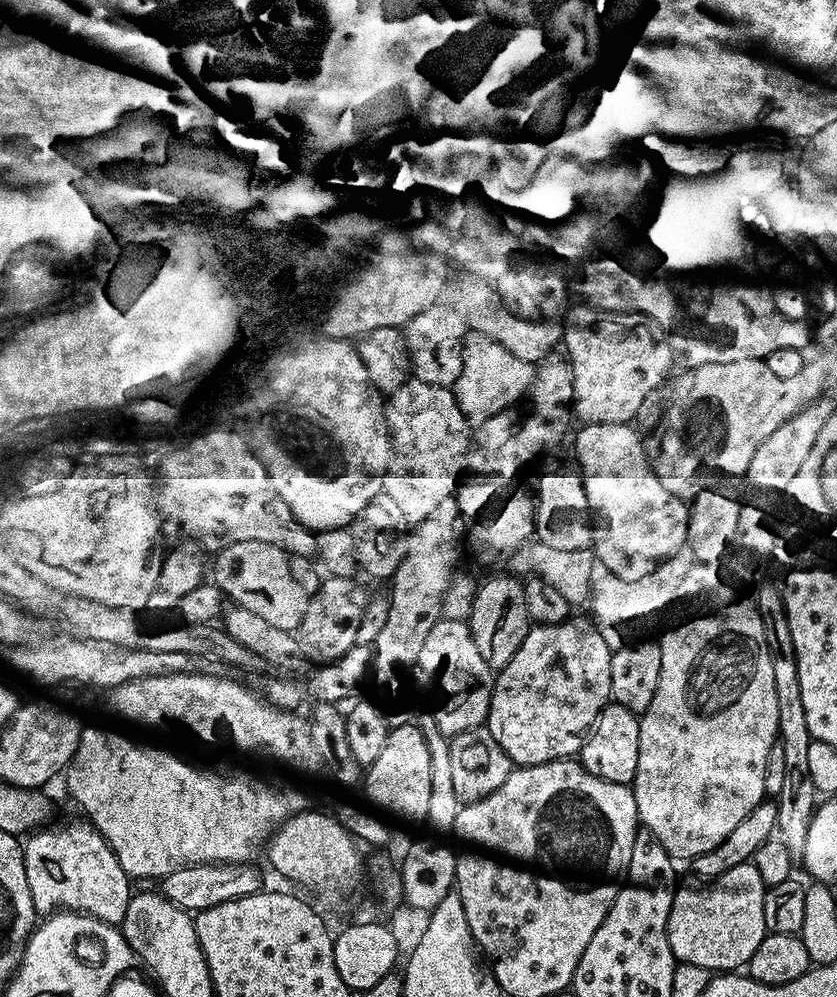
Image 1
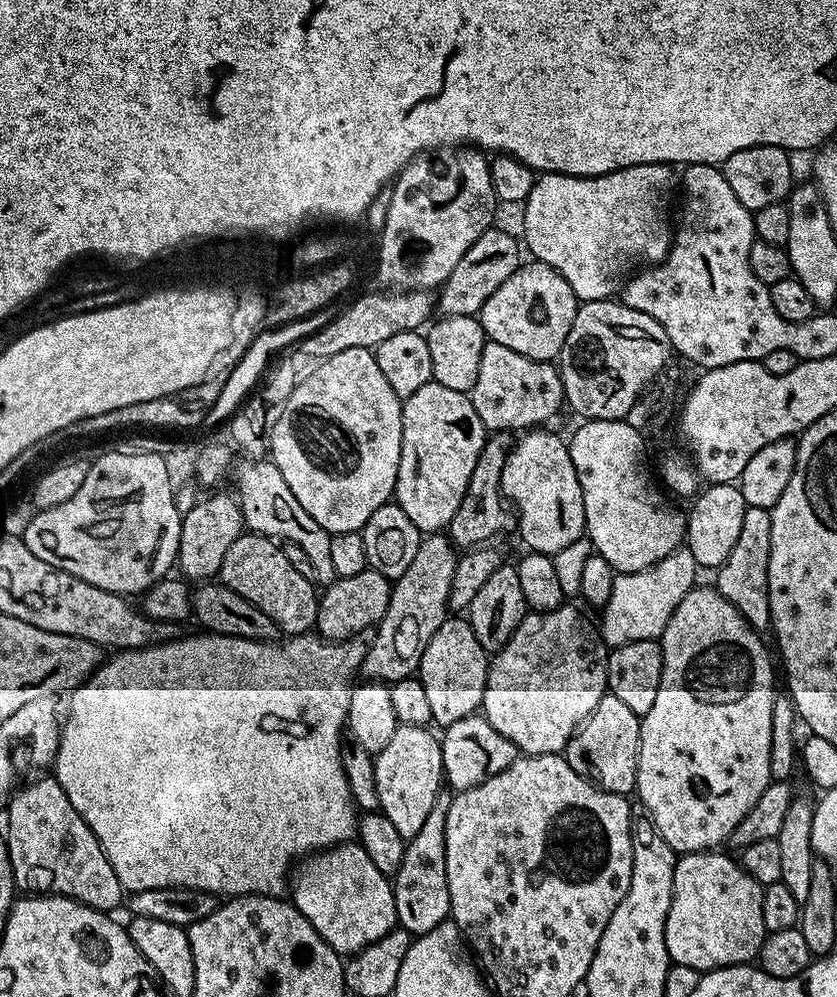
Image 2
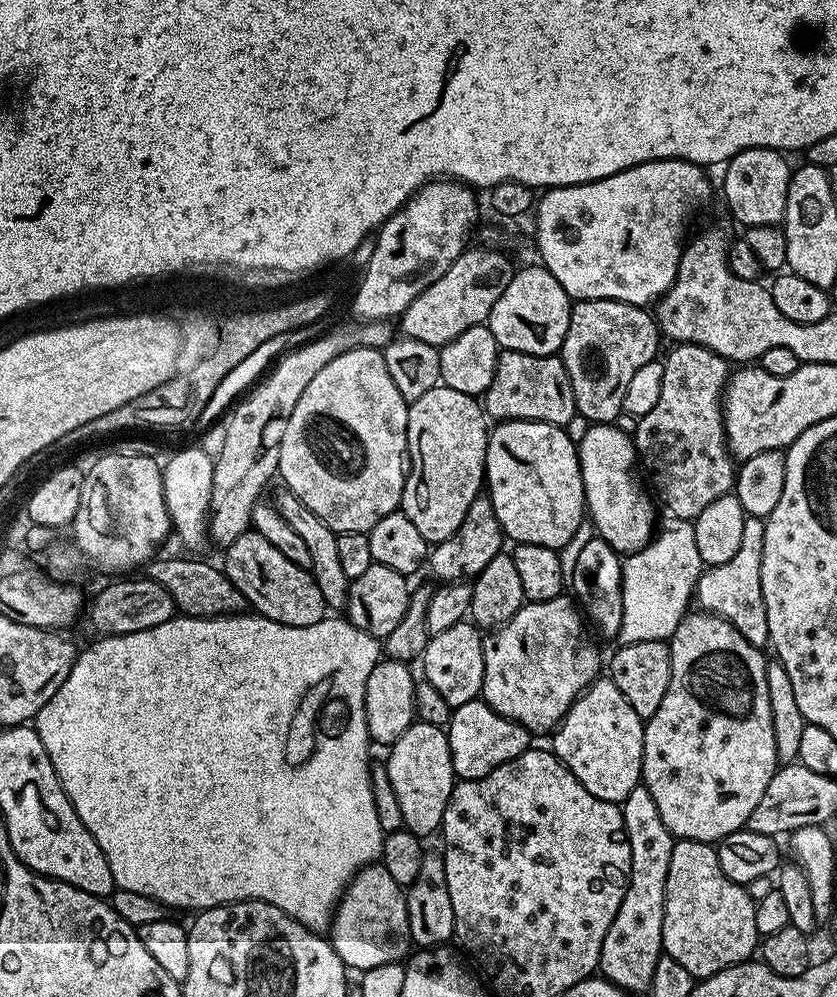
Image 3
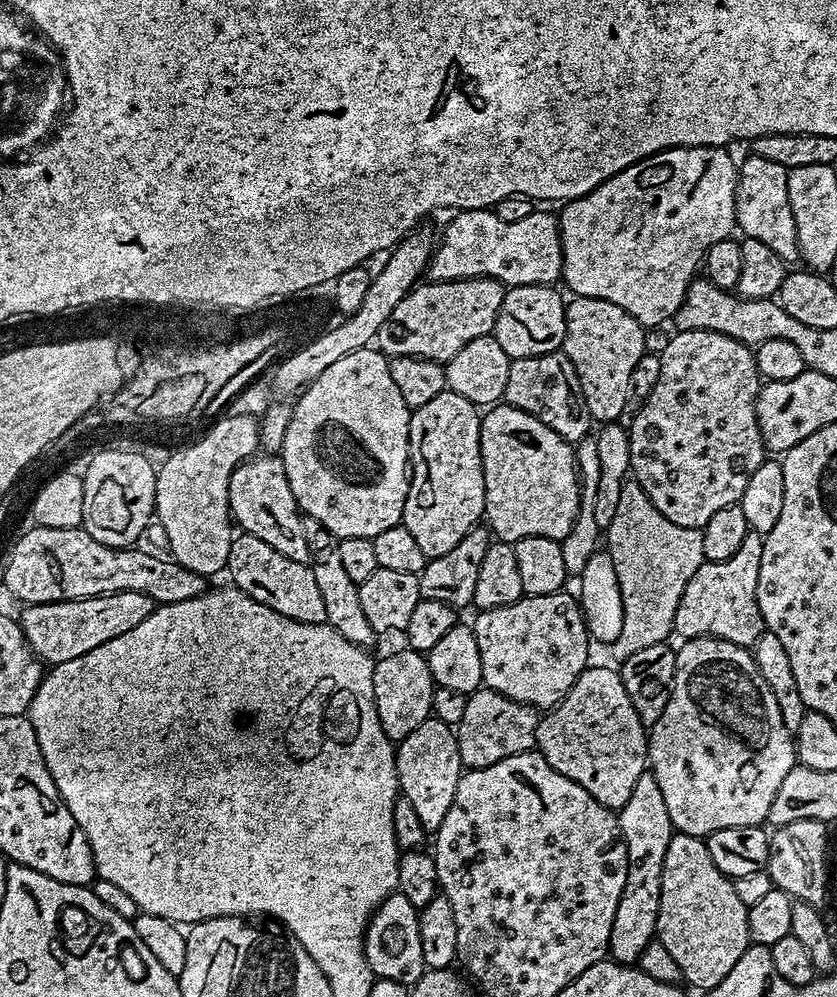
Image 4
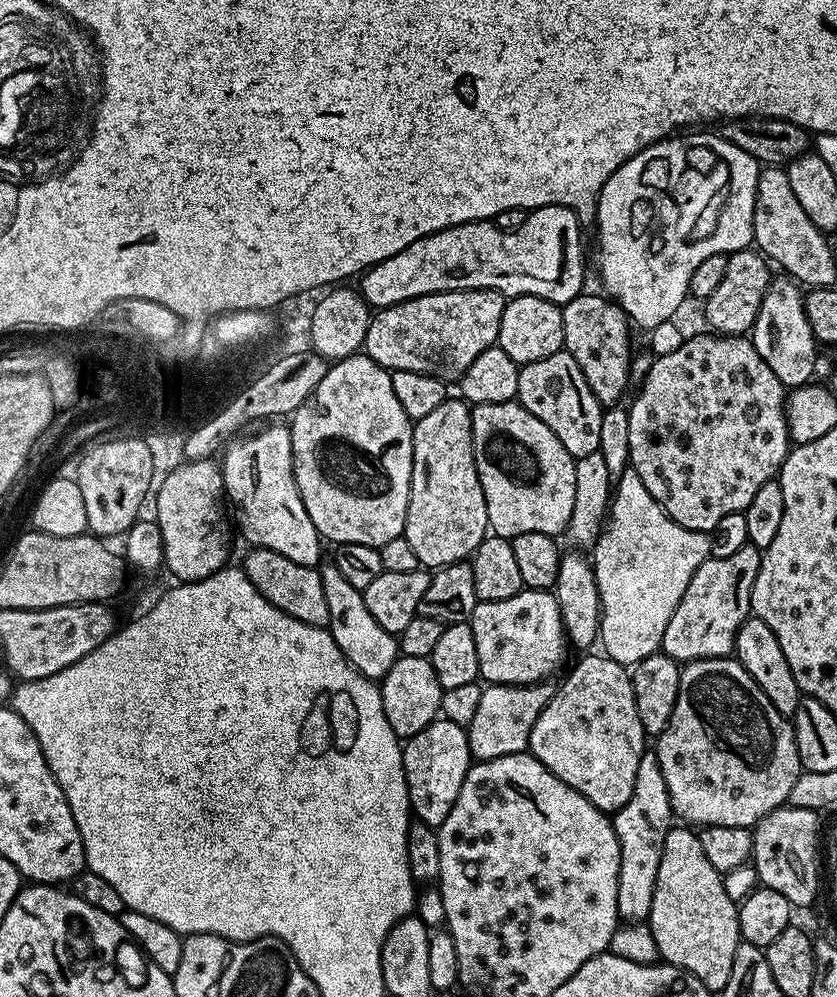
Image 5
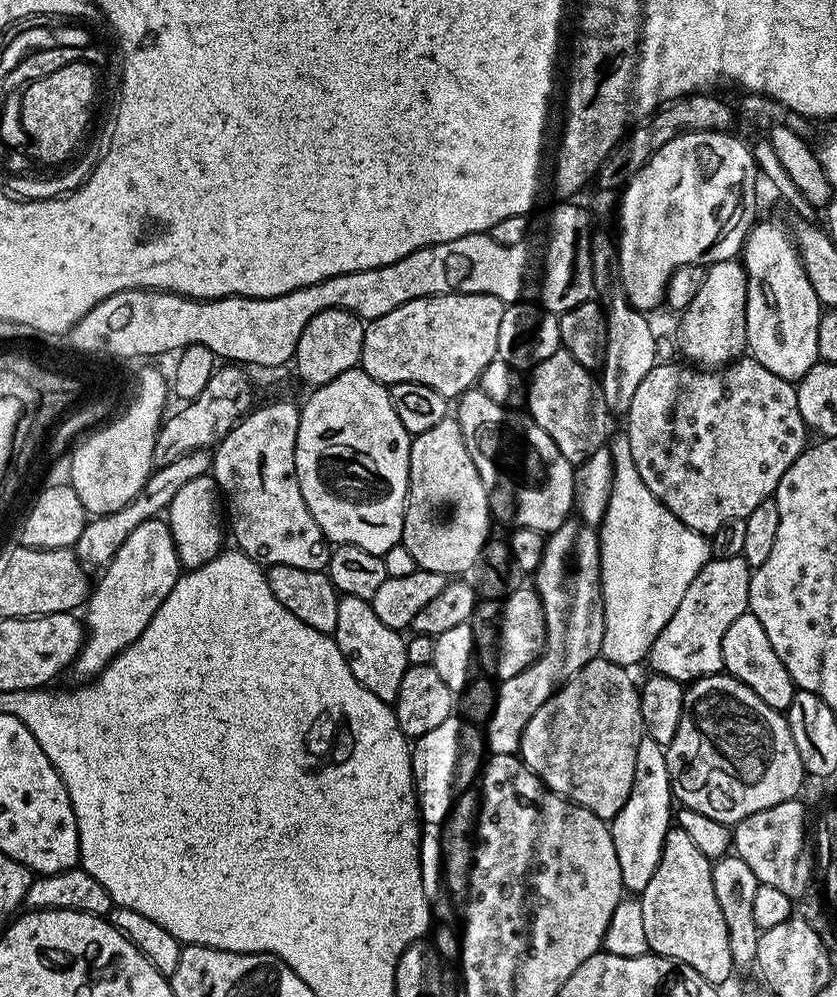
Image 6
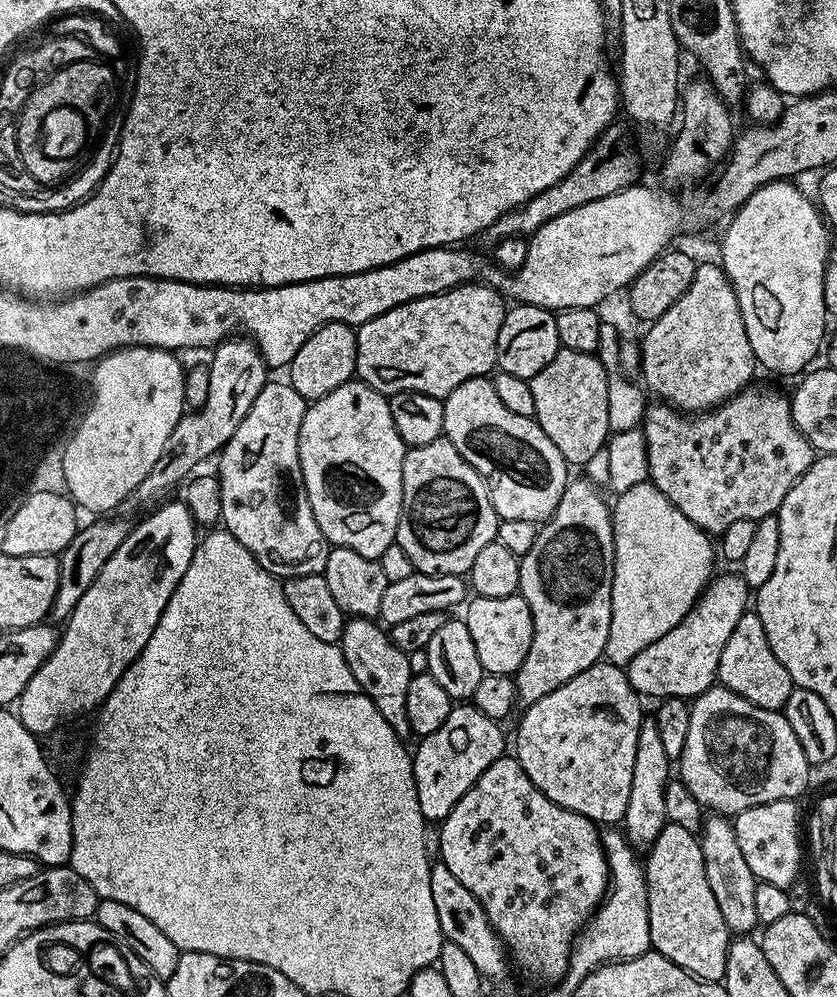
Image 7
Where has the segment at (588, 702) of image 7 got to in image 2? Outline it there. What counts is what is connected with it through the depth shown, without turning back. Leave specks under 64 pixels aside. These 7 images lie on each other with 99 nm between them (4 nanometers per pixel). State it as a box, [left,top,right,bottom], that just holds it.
[566,694,640,796]

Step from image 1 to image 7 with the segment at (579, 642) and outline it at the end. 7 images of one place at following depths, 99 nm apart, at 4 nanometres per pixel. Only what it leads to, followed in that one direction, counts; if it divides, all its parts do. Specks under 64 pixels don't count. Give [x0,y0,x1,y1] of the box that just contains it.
[462,594,534,676]

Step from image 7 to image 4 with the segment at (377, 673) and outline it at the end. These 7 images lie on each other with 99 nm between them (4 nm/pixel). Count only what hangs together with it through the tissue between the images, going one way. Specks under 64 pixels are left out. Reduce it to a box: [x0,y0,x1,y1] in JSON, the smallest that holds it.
[304,518,378,649]

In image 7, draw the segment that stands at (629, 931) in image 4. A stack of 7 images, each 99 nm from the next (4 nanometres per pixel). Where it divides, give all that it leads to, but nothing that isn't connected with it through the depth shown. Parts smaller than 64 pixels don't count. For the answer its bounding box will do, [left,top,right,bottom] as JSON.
[622,719,670,850]

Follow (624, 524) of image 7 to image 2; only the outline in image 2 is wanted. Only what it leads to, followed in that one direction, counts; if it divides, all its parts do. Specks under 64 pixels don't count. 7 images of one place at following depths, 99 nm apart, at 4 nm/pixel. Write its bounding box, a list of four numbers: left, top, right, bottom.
[598,546,698,649]

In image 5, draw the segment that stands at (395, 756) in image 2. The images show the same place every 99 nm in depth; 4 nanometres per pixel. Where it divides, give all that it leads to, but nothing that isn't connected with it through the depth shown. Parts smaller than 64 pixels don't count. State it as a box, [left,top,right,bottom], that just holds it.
[403,718,474,829]

